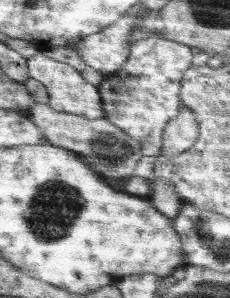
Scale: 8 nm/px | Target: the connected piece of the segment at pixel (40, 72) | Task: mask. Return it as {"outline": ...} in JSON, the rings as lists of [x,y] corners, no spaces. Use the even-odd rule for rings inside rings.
{"outline":[[[42,50],[35,56],[27,58],[27,68],[30,77],[40,81],[48,92],[48,105],[54,111],[76,114],[88,119],[100,119],[104,112],[101,104],[101,97],[97,86],[86,82],[79,71],[72,66],[60,63],[51,57],[46,57]]]}

